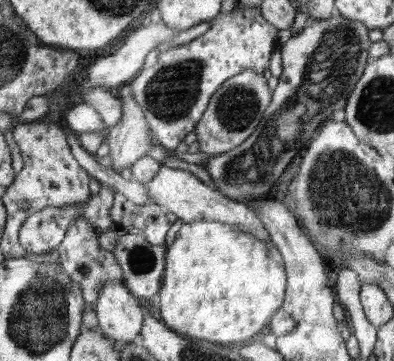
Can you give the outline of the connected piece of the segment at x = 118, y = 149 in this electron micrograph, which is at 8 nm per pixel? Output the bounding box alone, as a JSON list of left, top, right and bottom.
[108,82,156,173]

